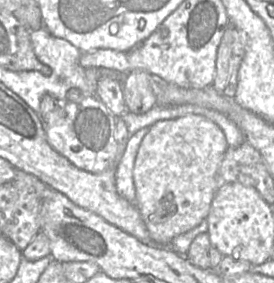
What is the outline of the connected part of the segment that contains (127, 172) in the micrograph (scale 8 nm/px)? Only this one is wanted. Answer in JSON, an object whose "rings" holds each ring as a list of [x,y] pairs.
{"rings":[[[145,127],[130,136],[124,154],[116,166],[115,184],[117,192],[133,203],[135,203],[133,167],[139,146],[149,130],[150,127]]]}

